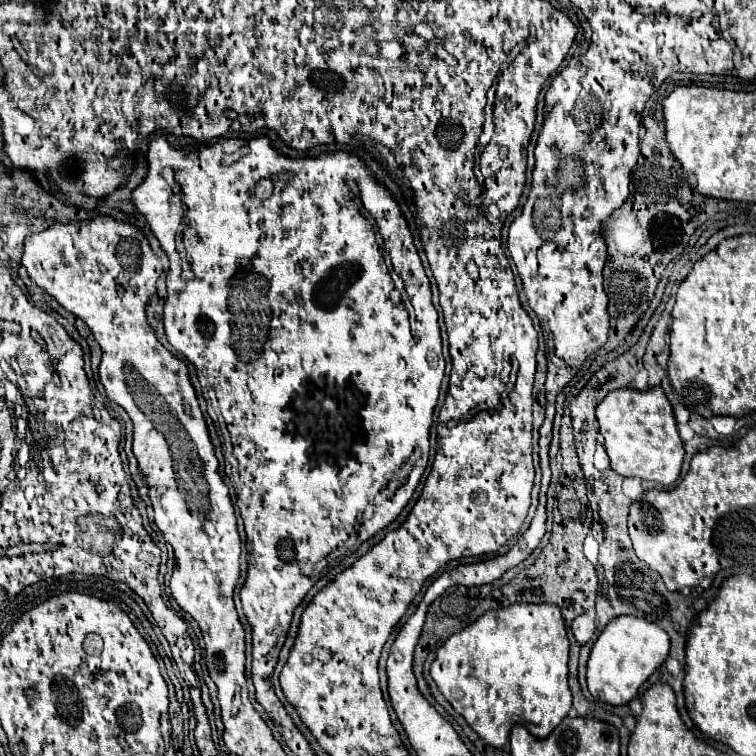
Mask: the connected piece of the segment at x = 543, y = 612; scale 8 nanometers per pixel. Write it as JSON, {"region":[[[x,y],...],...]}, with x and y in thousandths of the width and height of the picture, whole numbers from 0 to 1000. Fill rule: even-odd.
{"region":[[[677,799],[638,812],[627,825],[603,836],[579,857],[569,892],[598,937],[653,989],[664,989],[672,981],[675,963],[683,958],[690,958],[714,979],[722,976],[757,937],[751,910],[751,841],[741,804],[730,799]]]}

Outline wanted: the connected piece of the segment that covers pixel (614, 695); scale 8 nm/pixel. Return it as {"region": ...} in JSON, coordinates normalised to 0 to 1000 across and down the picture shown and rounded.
{"region":[[[841,815],[812,817],[794,836],[794,841],[788,844],[783,862],[780,862],[778,889],[775,889],[780,918],[810,934],[831,931],[836,923],[844,921],[847,907],[884,870],[884,857],[886,857],[884,839],[865,823],[841,817]]]}

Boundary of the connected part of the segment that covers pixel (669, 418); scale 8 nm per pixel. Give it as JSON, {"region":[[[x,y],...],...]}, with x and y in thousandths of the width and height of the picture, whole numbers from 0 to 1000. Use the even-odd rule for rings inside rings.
{"region":[[[876,511],[857,513],[854,519],[836,516],[836,513],[820,513],[804,519],[804,524],[791,534],[788,553],[794,563],[794,574],[799,577],[799,593],[807,606],[807,619],[820,630],[839,630],[847,635],[862,635],[876,643],[886,643],[897,635],[902,622],[902,606],[905,606],[905,585],[894,569],[894,553],[889,545],[889,537],[876,516]]]}

